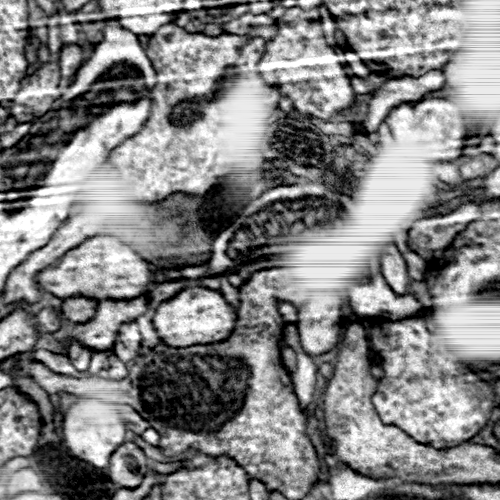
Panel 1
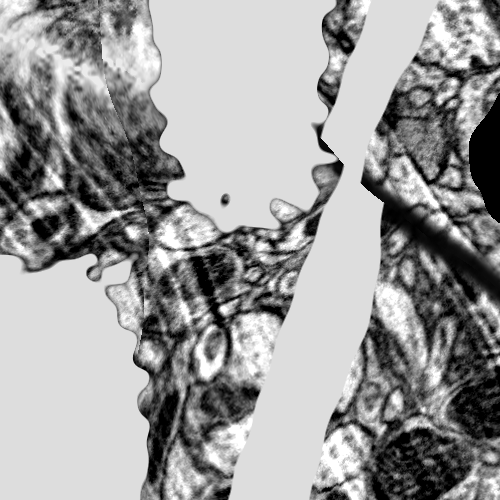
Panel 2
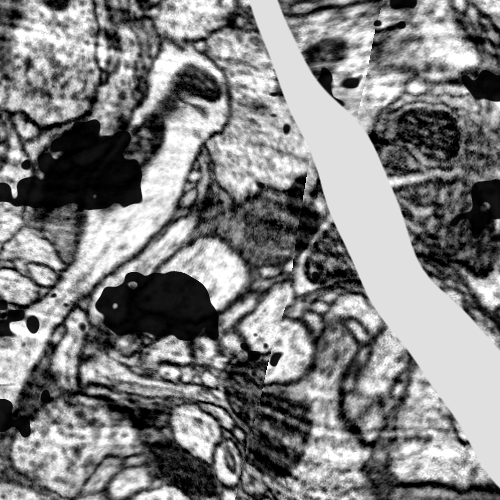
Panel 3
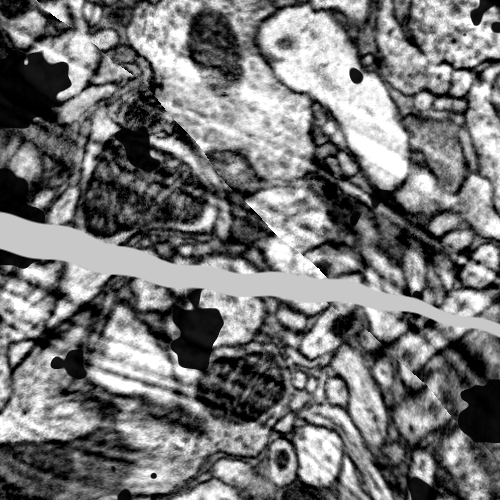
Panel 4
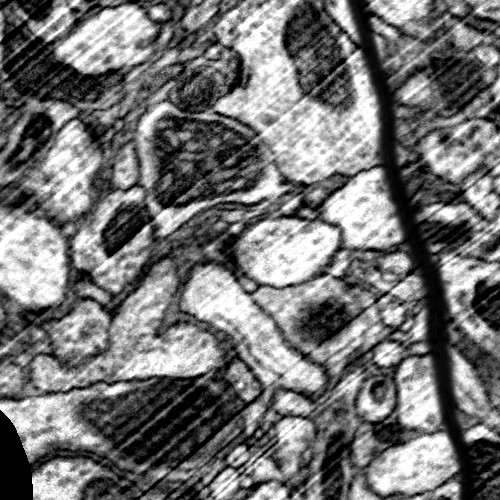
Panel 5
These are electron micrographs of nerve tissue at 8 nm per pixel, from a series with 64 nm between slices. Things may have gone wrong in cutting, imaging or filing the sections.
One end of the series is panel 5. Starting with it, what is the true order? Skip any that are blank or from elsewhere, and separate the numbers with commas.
5, 2, 4, 3, 1

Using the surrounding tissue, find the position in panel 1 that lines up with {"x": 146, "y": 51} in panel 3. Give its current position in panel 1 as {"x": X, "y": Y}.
{"x": 83, "y": 44}

